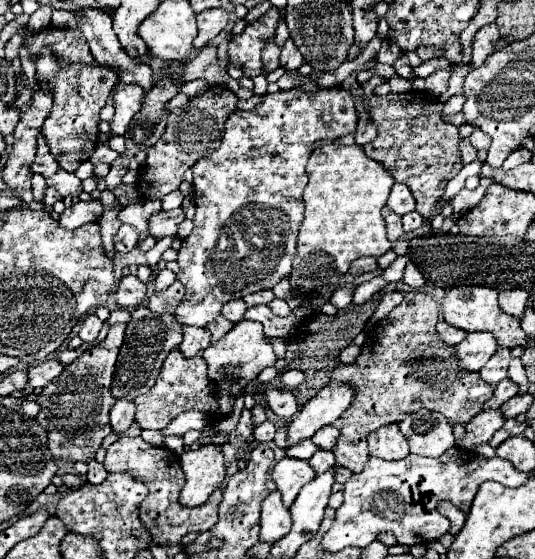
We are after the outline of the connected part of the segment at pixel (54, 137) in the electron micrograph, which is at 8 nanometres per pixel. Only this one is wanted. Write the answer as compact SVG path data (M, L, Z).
M44 48L34 60L38 82L46 88L50 86L54 104L52 112L44 120L42 134L48 140L50 152L66 172L74 172L84 160L88 160L98 142L98 122L100 110L106 106L106 100L112 88L118 82L118 70L106 64L62 64L50 48Z

